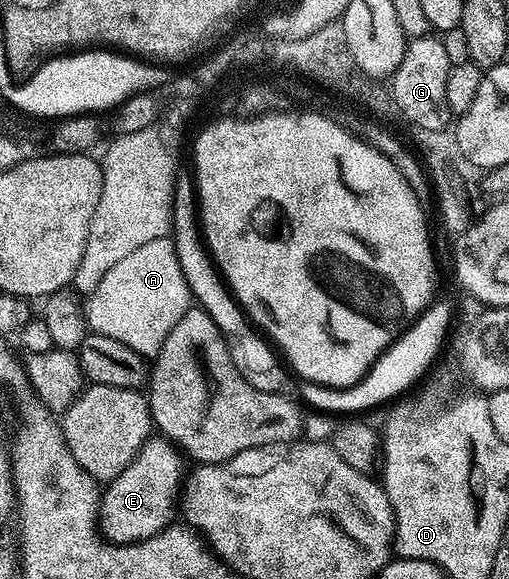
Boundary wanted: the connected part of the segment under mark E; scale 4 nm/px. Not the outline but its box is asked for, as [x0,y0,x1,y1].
[99,437,185,542]

